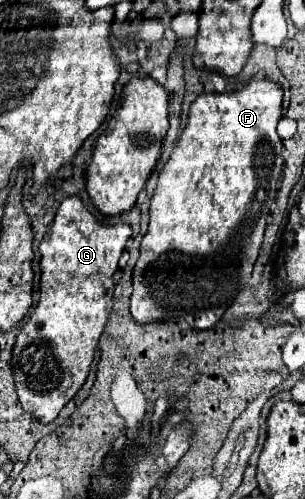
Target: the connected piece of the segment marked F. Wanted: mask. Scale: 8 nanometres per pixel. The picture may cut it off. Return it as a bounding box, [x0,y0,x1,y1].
[130,76,284,330]

